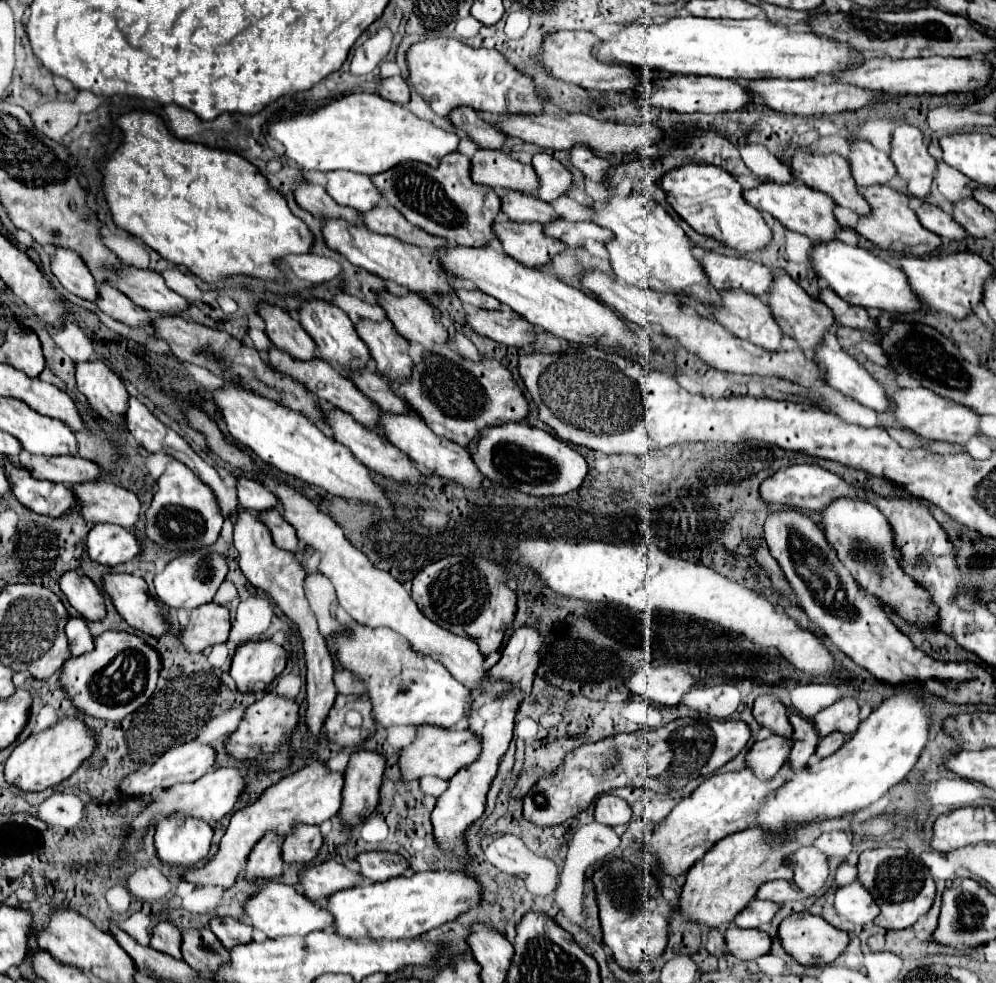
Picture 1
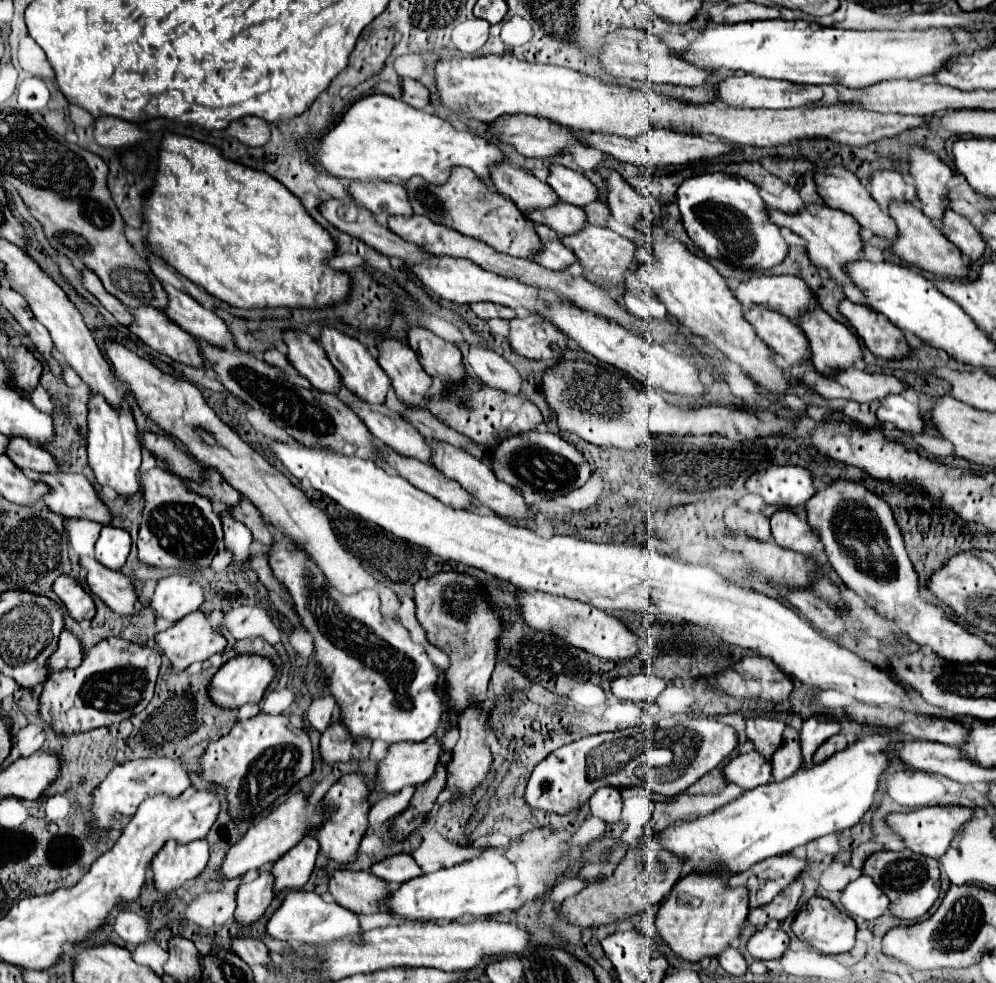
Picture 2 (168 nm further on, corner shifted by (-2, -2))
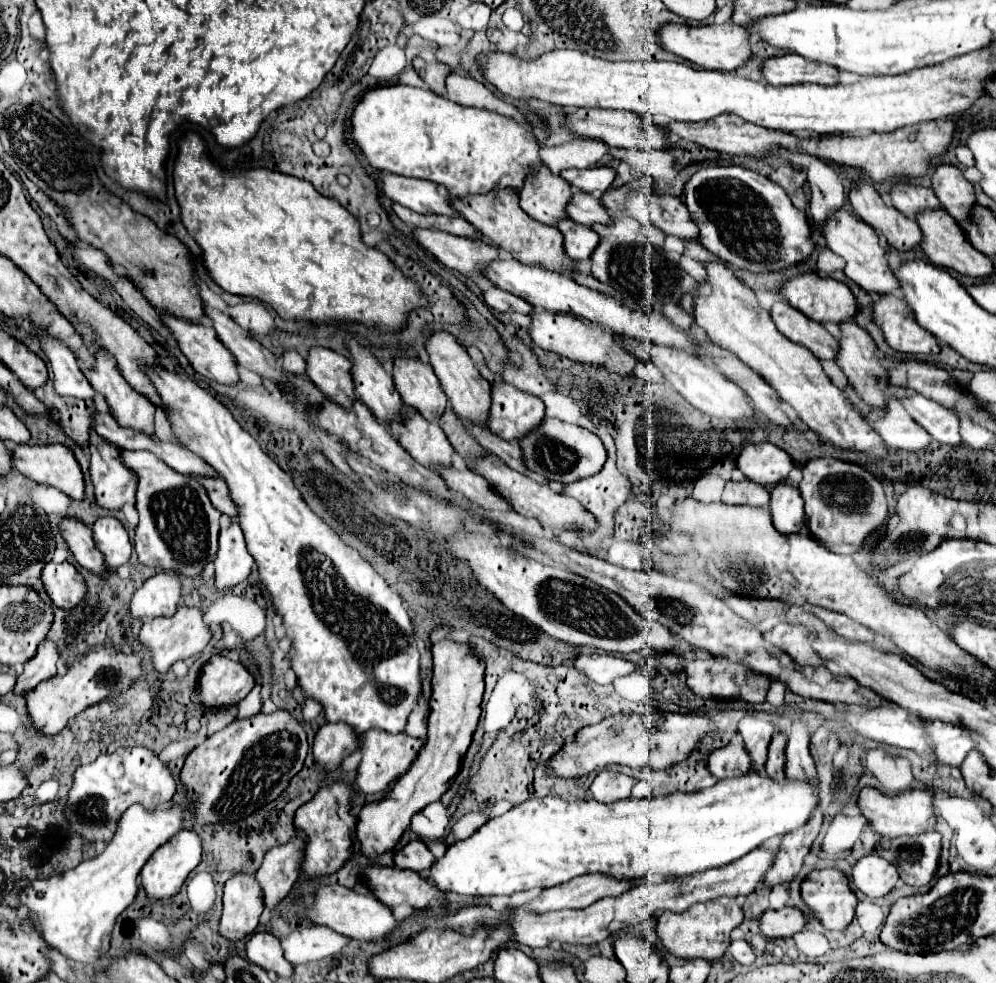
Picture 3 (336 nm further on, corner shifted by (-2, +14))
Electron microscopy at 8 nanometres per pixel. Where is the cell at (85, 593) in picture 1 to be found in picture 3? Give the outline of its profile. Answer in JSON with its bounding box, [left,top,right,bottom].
[41,562,85,610]

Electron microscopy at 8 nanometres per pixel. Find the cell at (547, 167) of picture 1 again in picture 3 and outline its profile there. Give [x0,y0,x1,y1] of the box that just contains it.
[561,166,617,194]

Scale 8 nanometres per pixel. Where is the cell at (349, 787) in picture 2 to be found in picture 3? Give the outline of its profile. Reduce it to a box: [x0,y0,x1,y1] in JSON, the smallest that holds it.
[295,782,357,878]

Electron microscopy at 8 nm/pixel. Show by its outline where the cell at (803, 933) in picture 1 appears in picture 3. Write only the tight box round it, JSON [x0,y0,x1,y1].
[801,870,857,930]

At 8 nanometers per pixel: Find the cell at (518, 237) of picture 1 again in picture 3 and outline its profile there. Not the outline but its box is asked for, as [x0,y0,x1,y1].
[557,220,599,262]

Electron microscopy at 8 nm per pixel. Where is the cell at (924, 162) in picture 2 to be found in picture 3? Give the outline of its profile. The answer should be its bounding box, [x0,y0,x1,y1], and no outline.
[933,166,975,222]

